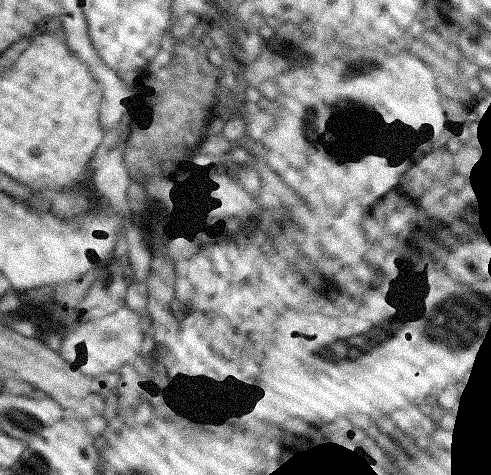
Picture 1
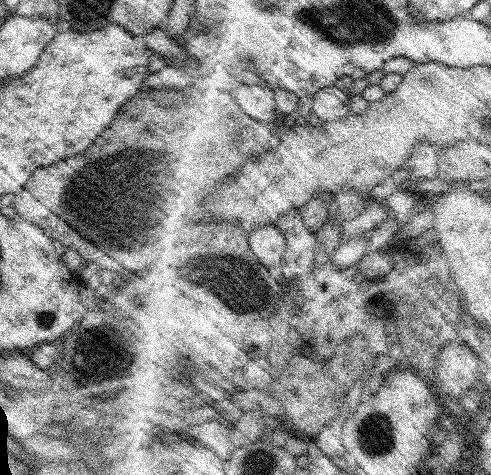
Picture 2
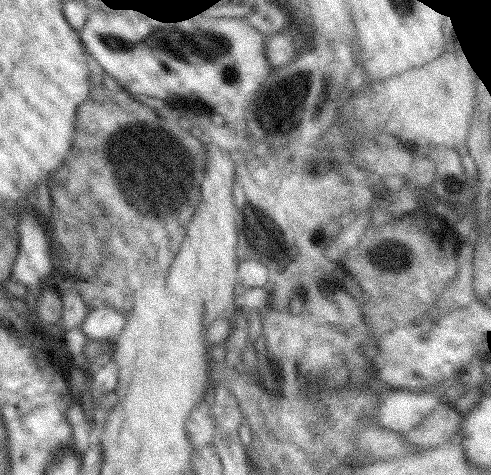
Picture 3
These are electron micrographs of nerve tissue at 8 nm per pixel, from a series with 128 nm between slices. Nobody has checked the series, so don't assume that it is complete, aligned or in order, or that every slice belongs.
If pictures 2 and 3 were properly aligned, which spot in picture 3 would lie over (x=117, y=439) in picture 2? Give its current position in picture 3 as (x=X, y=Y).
(x=365, y=90)

